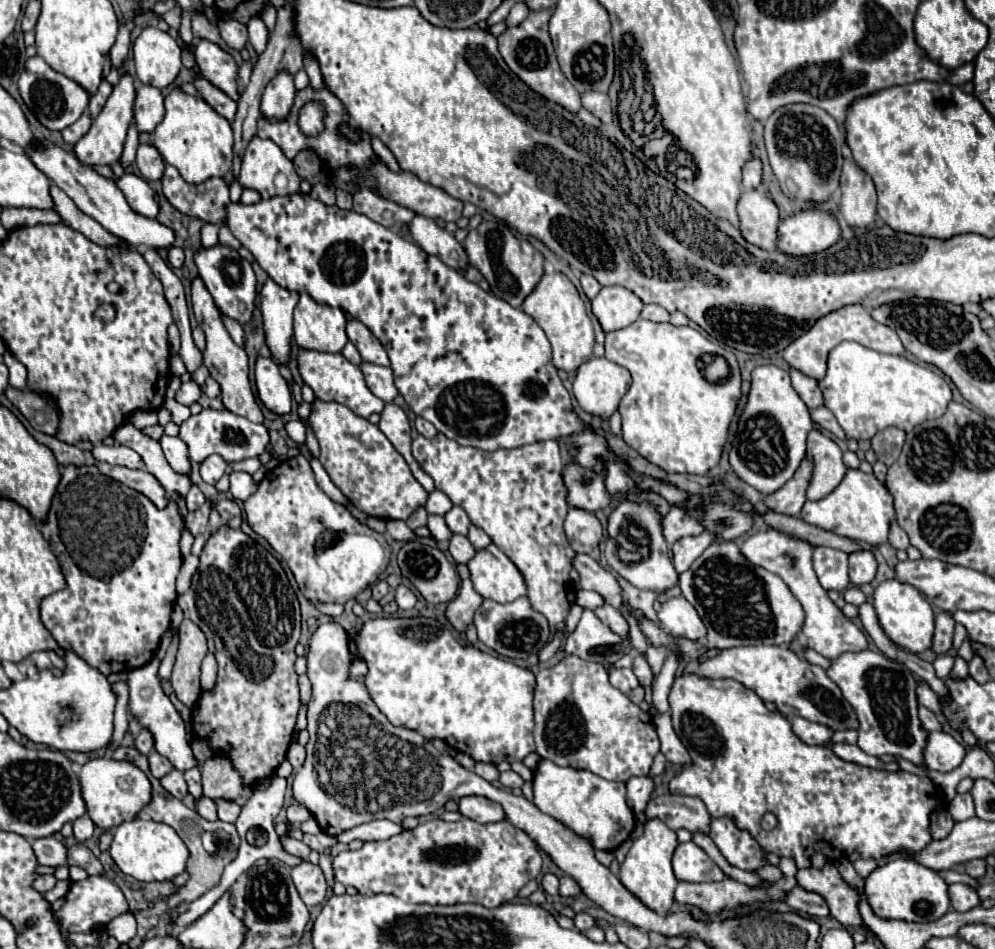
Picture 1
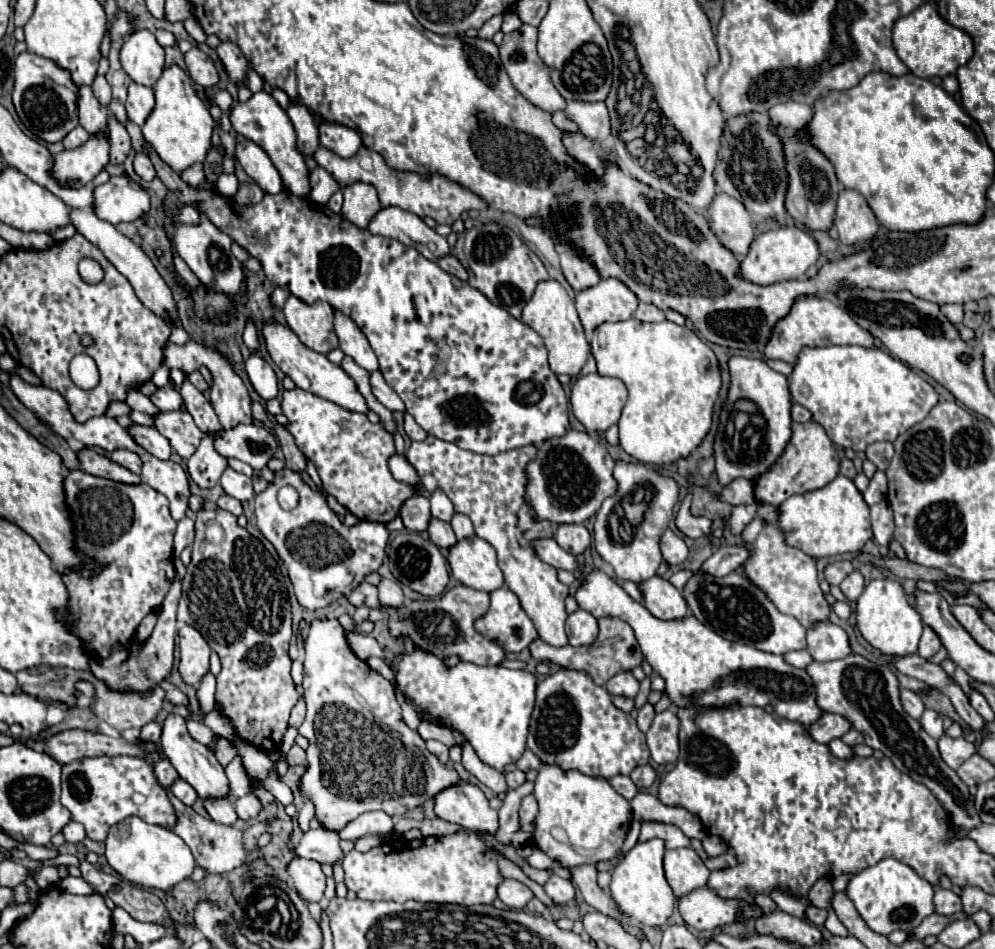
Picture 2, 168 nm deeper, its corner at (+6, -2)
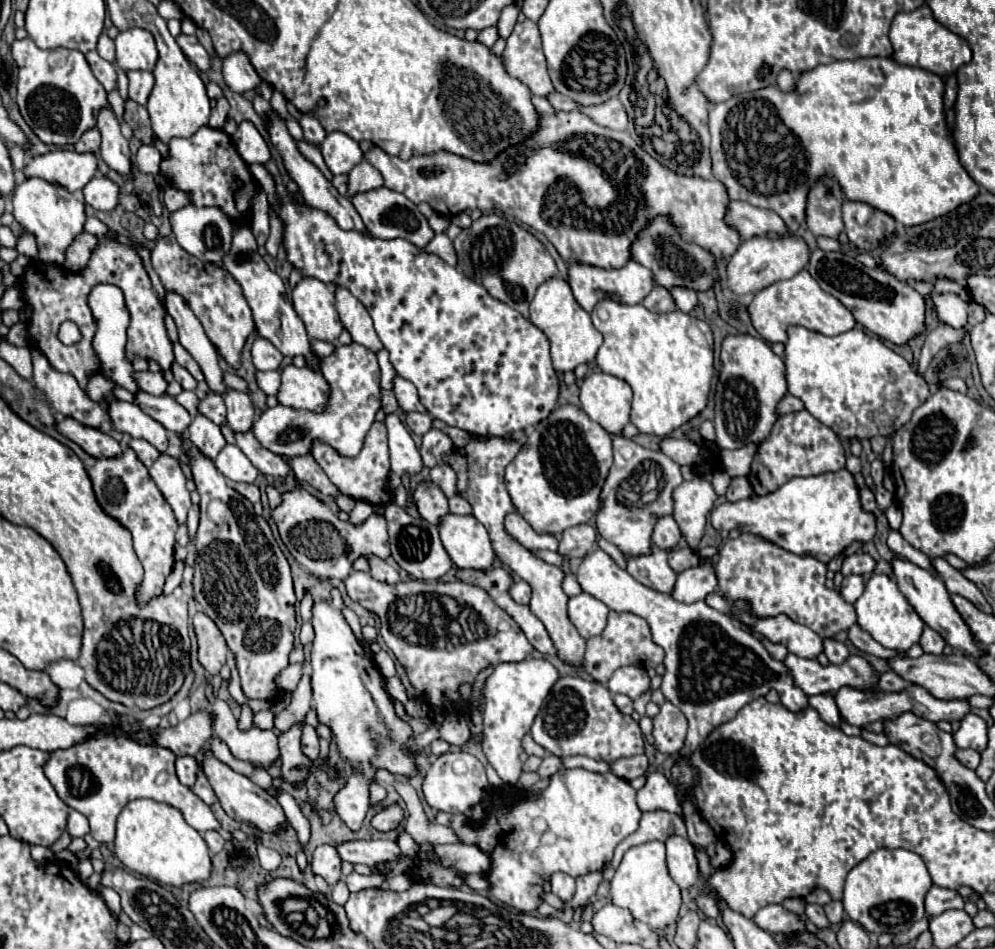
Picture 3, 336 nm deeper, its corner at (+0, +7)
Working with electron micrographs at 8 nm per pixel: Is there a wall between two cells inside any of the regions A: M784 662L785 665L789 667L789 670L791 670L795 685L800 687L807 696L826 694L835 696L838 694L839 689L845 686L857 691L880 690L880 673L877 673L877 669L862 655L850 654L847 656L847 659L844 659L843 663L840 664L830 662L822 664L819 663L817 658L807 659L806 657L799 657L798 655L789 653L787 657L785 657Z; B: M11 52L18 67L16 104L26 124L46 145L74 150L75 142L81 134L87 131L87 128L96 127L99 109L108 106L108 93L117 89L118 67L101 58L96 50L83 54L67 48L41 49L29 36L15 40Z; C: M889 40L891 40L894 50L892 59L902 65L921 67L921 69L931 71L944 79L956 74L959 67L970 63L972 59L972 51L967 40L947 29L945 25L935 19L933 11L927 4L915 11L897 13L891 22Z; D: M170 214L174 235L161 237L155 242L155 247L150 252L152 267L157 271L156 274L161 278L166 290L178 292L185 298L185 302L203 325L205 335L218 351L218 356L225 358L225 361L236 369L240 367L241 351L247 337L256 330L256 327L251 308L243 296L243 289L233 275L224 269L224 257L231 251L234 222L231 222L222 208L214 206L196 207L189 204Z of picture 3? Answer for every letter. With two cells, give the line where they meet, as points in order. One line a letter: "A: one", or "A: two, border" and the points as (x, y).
A: one
B: two, border (85, 54), (86, 62), (92, 74), (107, 94)
C: one
D: two, border (174, 235), (176, 240), (188, 252), (197, 258), (223, 268)

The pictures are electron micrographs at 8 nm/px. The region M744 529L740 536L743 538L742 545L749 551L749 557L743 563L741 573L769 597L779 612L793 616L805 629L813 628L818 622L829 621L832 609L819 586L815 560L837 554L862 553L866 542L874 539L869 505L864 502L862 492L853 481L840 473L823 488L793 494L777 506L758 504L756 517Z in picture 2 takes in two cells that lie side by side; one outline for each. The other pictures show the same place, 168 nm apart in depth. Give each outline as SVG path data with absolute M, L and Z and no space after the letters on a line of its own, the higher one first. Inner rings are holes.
M840 473L823 488L793 494L776 508L777 527L783 532L785 543L799 548L814 560L862 553L866 542L874 539L869 505L853 481Z
M758 504L756 517L740 534L742 545L749 551L741 573L769 597L779 612L793 616L805 629L810 629L818 622L829 621L832 606L819 586L814 558L785 543L783 532L777 527L777 518L776 506Z

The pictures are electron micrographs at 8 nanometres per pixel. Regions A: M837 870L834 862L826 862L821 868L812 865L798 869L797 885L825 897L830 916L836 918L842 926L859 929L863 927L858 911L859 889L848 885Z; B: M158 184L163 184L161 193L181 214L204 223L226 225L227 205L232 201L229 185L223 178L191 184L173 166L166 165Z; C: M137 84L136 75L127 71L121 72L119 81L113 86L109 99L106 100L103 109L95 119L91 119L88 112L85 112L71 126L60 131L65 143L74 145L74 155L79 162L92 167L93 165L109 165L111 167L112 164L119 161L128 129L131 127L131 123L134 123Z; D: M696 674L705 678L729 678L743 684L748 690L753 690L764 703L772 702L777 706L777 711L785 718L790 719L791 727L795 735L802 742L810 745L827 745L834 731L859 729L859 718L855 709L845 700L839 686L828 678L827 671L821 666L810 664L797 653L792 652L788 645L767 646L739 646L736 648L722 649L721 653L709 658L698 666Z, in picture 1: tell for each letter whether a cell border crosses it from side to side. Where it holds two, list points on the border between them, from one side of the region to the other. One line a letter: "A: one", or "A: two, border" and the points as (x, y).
A: one
B: one
C: two, border (92, 119), (89, 129), (74, 145)
D: two, border (789, 718), (794, 715), (800, 715), (816, 723), (822, 723), (833, 731)

